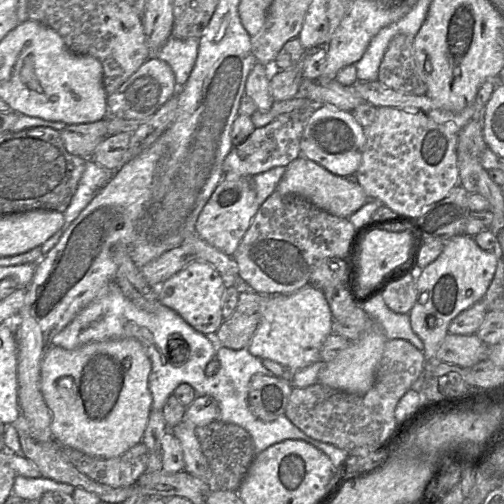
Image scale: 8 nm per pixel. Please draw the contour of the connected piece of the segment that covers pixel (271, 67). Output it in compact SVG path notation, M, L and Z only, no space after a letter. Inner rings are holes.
M255 62L246 80L245 94L255 103L257 110L267 112L274 100L270 92L270 80L273 75L280 71L273 62L264 65Z

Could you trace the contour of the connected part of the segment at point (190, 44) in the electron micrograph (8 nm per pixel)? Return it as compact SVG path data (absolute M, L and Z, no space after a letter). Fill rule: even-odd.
M170 37L158 52L151 55L169 64L178 88L182 87L190 77L198 54L199 39L181 40Z

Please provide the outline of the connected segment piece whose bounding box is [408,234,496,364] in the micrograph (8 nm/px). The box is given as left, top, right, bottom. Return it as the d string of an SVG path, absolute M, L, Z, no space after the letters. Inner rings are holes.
M459 234L445 241L442 253L433 262L416 271L417 294L408 315L412 330L423 342L427 364L435 362L452 320L483 298L495 270L493 251L481 249L472 236Z

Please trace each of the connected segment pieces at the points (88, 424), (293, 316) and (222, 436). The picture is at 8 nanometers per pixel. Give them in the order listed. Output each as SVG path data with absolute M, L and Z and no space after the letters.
M134 338L93 342L72 350L50 346L41 362L40 390L50 412L54 440L62 446L101 458L117 457L142 441L152 410L148 384L150 372L150 358L143 345Z
M309 283L290 294L264 294L264 295L269 295L269 300L267 302L266 308L262 313L260 323L247 346L247 349L249 350L250 354L260 359L269 359L275 361L287 368L290 368L291 370L300 370L320 361L321 347L327 336L332 333L332 324L333 324L333 315L330 311L328 302L326 300L323 291L313 287Z
M215 420L205 426L197 426L195 433L210 469L208 479L210 490L238 491L257 455L251 435L244 428L221 420Z

